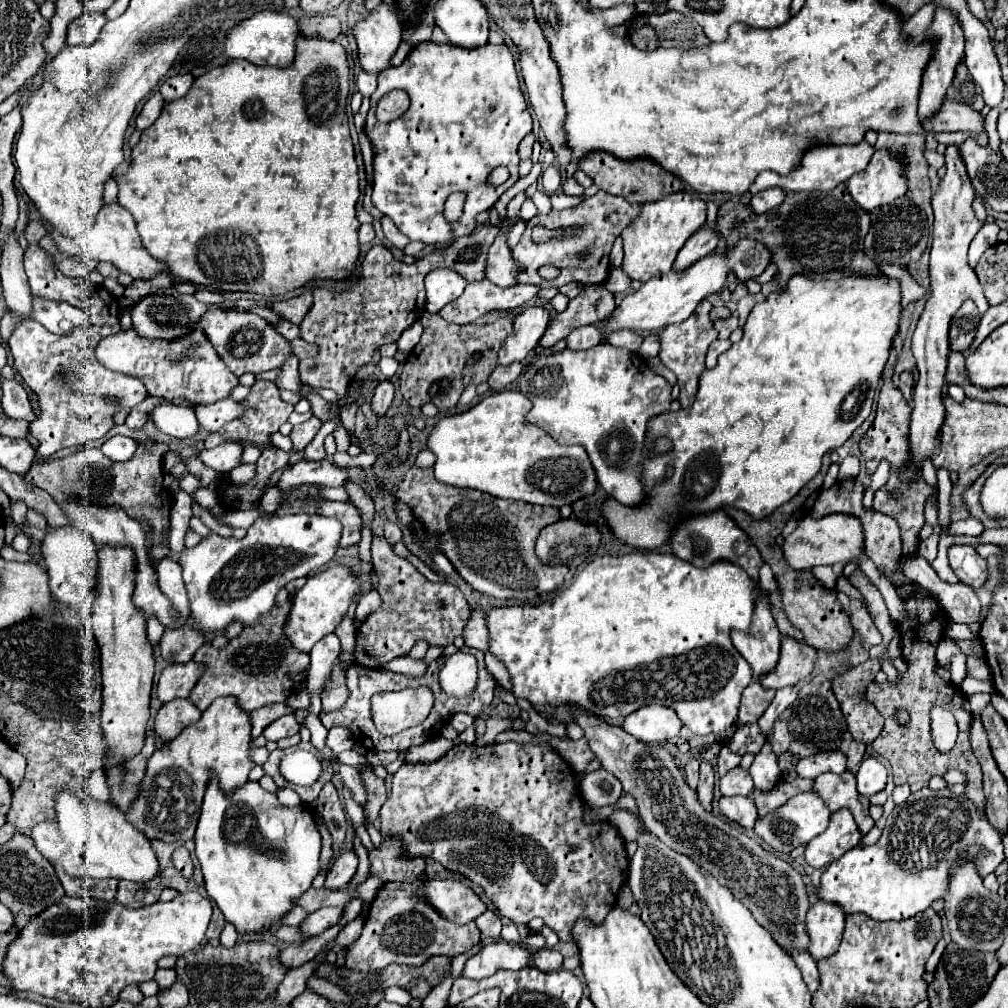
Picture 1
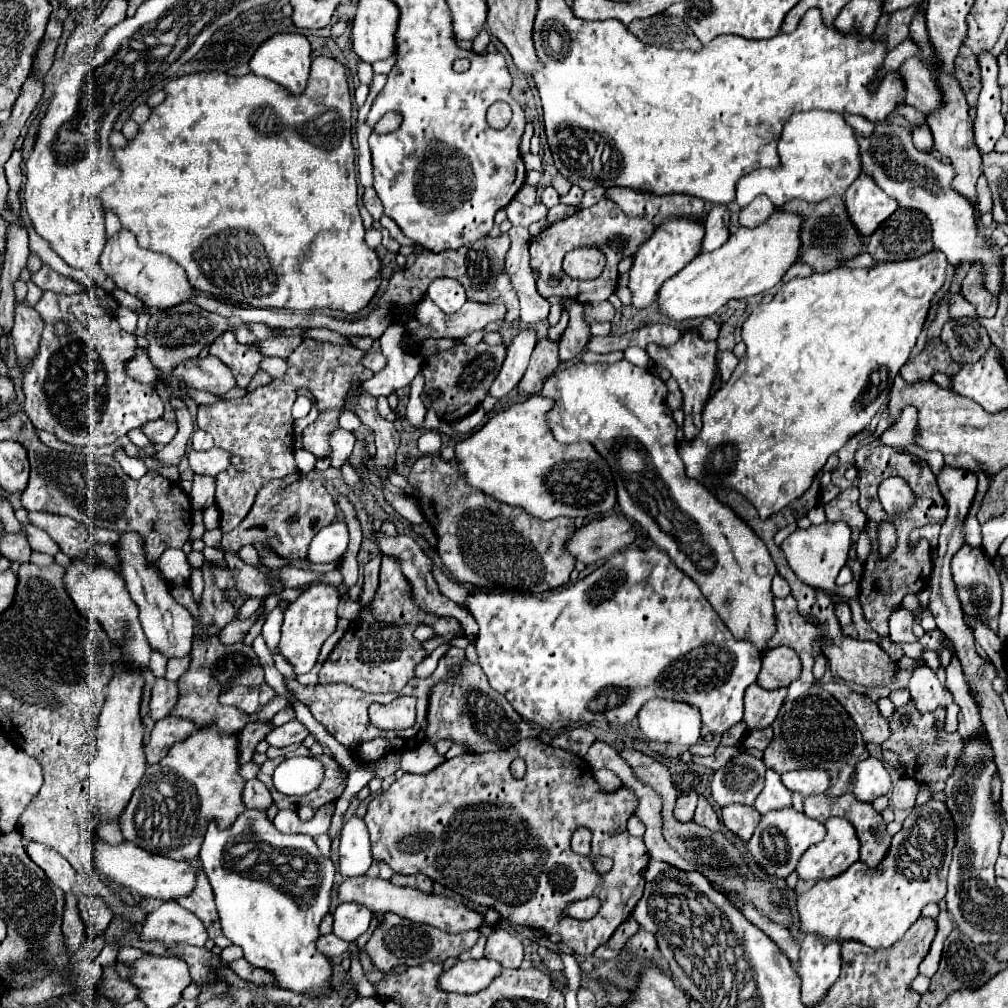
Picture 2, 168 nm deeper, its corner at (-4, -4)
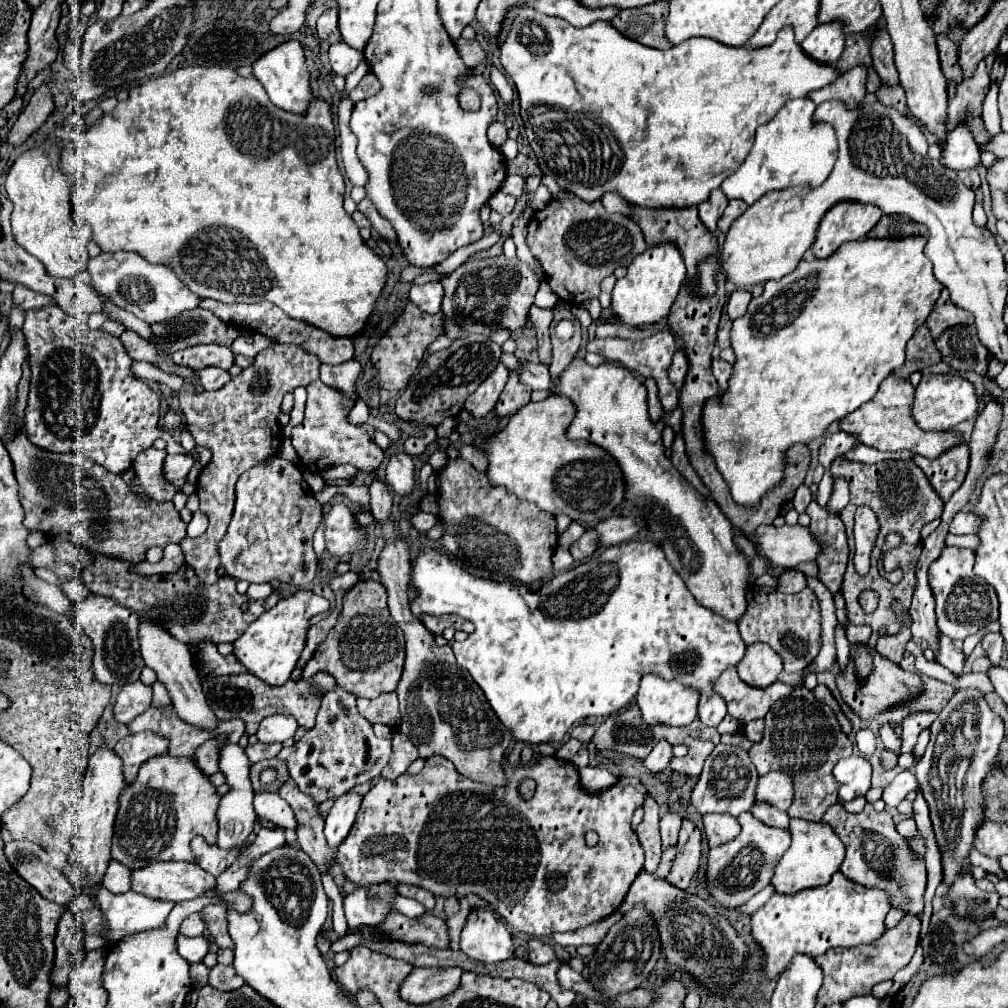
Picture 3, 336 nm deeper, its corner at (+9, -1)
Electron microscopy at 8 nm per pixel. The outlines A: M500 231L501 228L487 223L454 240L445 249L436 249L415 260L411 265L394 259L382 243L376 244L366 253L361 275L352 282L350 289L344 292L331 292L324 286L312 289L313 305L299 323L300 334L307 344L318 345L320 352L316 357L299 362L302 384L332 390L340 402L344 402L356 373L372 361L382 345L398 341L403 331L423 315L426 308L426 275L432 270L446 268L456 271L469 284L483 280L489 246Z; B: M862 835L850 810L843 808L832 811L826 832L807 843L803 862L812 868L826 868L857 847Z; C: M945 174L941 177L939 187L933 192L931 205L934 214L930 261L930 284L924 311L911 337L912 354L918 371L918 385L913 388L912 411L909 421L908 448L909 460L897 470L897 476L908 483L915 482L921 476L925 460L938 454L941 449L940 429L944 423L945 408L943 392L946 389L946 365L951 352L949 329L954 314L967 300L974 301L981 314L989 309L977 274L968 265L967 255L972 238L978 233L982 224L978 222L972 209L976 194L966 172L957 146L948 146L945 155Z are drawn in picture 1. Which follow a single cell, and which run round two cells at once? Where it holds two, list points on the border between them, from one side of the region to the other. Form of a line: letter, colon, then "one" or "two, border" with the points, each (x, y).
A: one
B: one
C: one

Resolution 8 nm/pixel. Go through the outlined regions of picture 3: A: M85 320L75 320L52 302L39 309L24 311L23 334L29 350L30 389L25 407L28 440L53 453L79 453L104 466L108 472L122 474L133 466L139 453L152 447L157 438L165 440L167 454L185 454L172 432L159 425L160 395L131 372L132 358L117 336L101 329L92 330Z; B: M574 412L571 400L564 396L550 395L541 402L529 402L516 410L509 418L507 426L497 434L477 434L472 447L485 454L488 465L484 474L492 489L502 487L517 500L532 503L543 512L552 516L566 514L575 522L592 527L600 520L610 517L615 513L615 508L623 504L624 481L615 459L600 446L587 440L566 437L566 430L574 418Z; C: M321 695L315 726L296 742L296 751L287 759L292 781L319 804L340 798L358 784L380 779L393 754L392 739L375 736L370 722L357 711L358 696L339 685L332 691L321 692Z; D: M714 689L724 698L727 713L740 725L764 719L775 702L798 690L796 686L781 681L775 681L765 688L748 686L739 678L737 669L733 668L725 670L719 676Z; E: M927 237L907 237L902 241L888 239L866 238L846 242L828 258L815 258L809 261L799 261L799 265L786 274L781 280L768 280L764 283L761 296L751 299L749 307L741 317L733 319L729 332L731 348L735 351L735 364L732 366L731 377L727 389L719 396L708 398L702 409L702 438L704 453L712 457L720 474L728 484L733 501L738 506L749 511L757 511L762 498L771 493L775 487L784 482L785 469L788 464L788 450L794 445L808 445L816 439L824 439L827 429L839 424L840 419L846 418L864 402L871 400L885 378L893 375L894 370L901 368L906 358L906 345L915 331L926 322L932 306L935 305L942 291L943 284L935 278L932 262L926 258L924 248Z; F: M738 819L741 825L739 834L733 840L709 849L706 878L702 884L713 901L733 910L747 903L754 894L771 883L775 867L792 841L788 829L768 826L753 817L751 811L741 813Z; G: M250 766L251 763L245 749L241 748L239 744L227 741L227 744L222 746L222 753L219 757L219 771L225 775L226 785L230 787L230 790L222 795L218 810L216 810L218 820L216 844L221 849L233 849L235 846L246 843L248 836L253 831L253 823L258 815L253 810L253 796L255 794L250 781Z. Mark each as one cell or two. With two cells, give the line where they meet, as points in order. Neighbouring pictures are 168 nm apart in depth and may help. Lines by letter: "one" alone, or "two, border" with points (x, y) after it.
A: one
B: one
C: one
D: one
E: one
F: one
G: one

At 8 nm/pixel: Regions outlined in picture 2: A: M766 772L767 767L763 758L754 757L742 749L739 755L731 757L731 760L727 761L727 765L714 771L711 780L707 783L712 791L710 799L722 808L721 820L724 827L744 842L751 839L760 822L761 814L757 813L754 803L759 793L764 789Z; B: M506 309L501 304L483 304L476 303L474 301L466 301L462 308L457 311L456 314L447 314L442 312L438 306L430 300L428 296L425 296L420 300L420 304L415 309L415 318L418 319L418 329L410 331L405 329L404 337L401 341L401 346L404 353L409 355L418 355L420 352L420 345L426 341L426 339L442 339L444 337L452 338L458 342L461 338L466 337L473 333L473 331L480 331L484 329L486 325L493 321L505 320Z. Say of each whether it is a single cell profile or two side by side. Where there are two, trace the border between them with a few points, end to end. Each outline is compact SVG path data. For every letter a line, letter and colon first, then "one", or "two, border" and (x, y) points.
A: two, border (753, 806), (731, 803), (722, 808)
B: one

